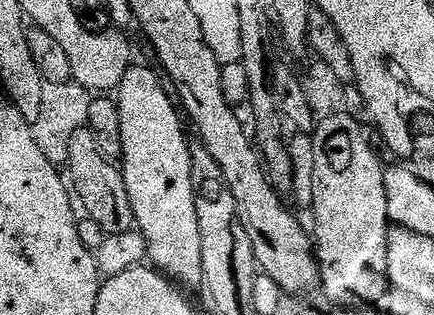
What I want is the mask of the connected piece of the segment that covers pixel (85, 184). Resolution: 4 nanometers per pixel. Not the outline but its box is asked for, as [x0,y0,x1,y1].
[67,128,134,236]

